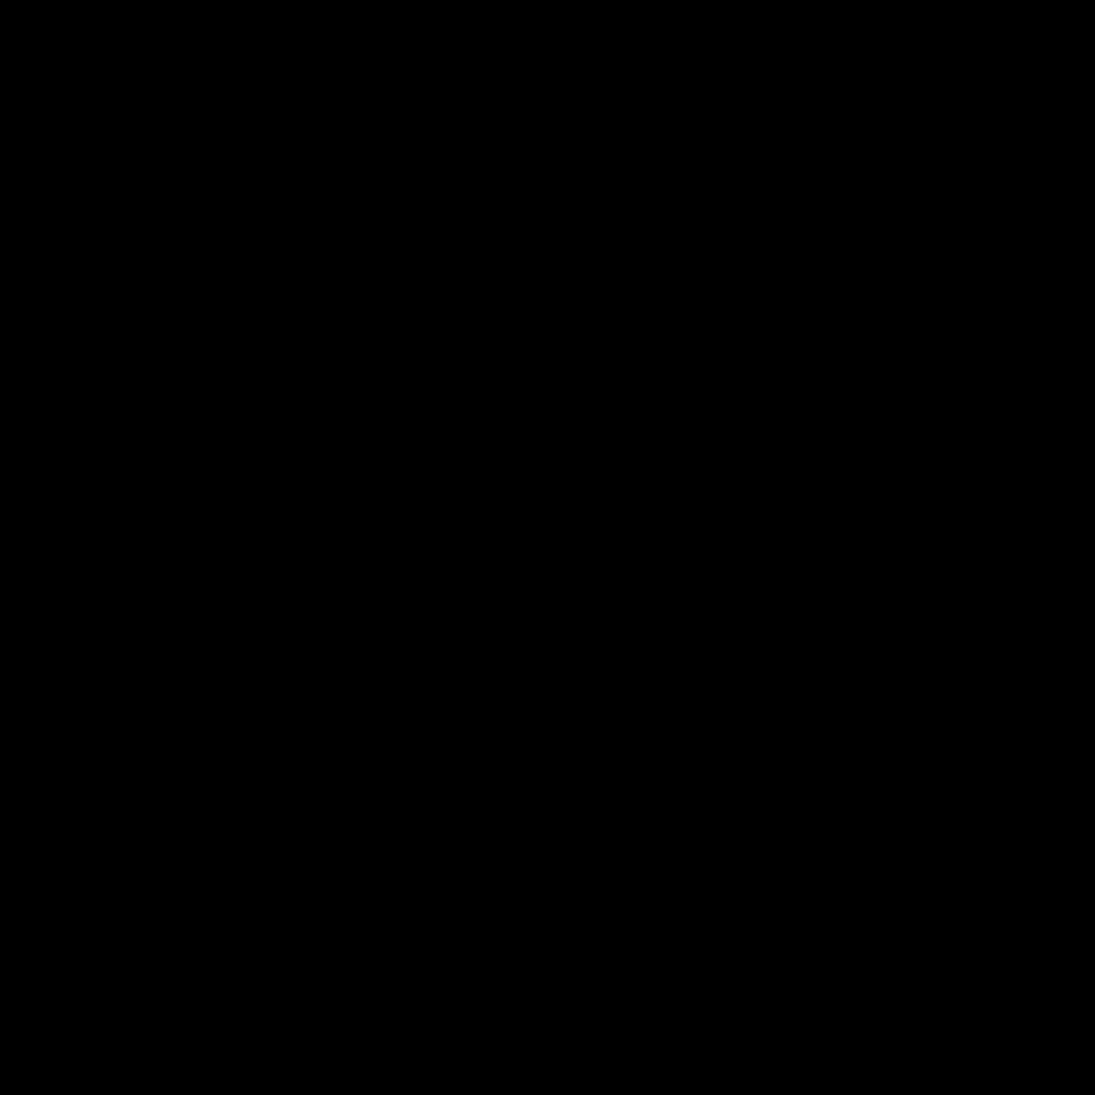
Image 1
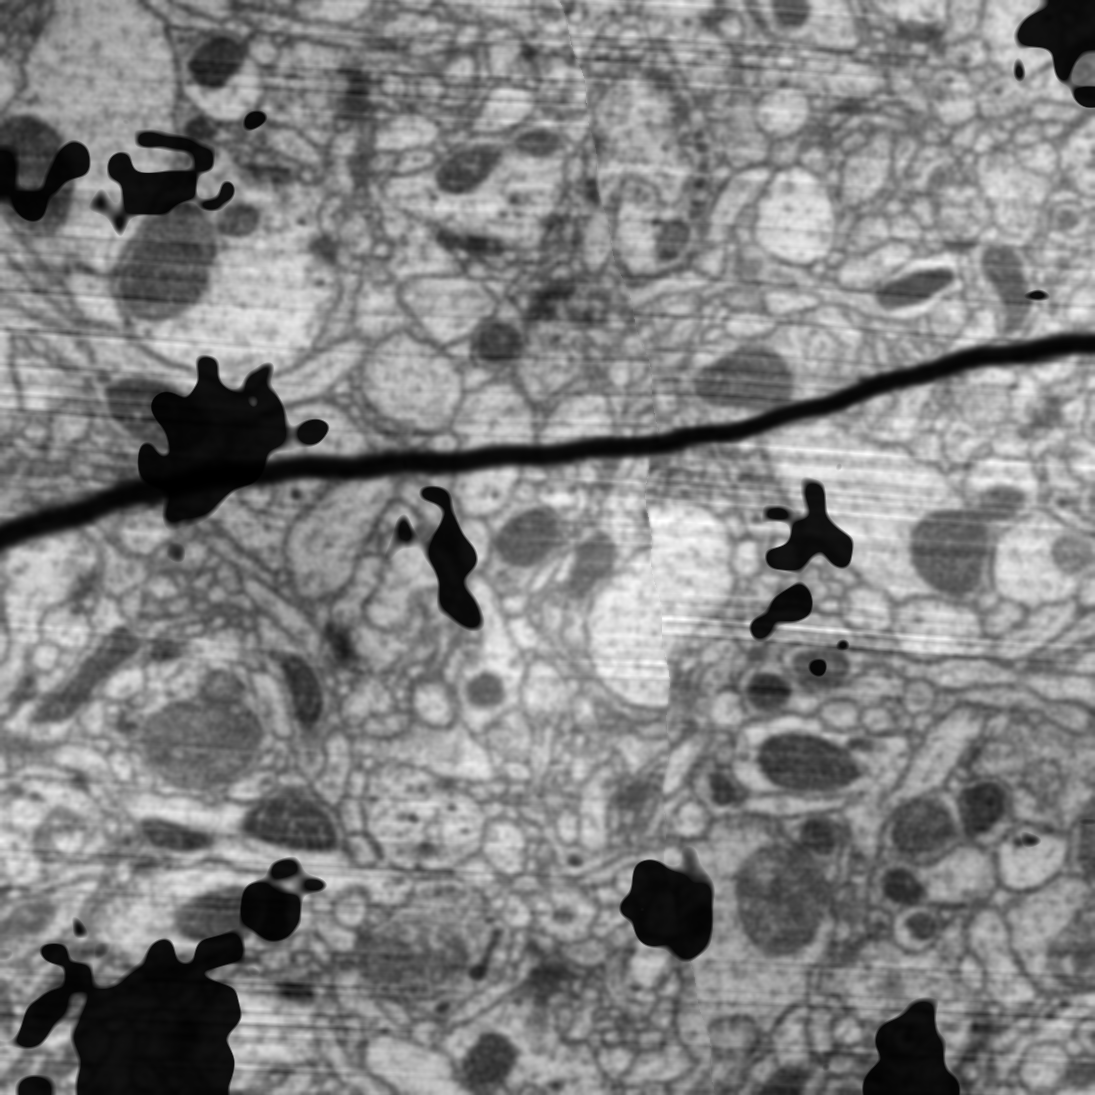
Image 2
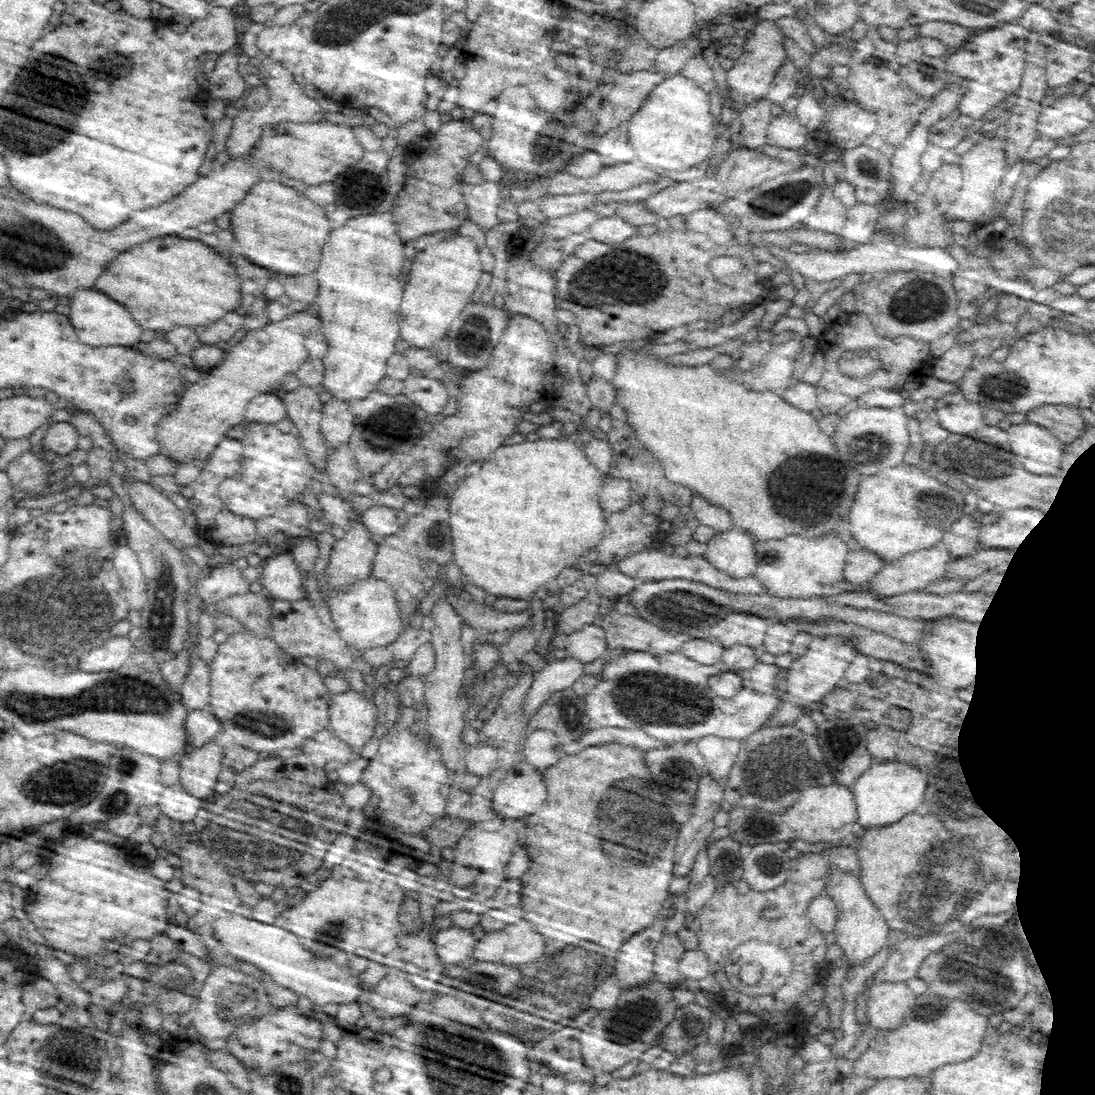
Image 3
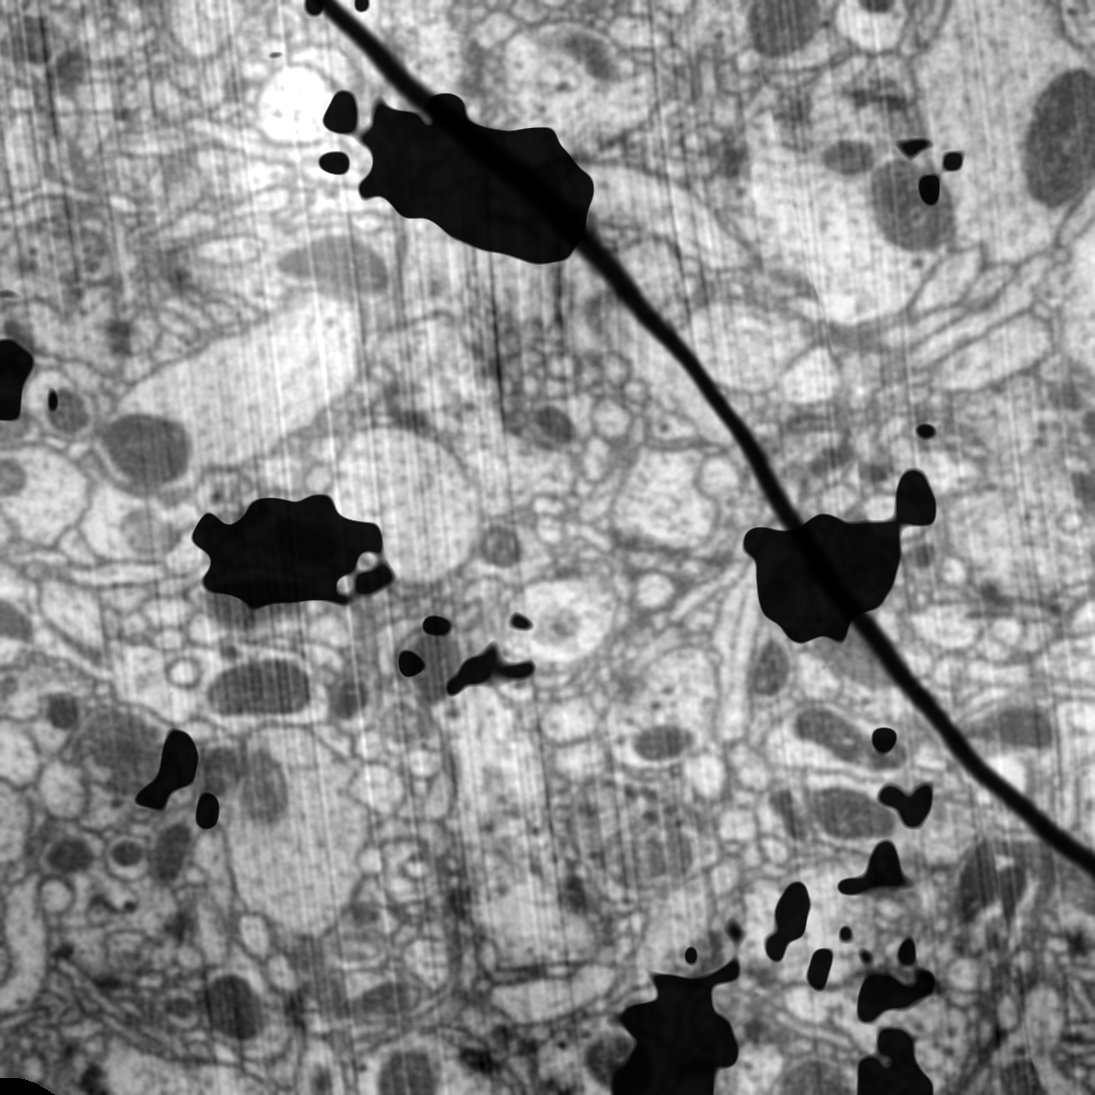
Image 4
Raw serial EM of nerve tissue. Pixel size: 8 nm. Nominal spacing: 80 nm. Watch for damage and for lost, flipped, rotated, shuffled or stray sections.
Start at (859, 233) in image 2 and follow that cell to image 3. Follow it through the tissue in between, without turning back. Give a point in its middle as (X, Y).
(756, 117)

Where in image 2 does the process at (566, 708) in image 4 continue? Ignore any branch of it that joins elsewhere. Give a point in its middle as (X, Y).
(505, 846)

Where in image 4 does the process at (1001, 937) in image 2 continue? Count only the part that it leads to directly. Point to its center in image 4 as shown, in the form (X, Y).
(25, 927)

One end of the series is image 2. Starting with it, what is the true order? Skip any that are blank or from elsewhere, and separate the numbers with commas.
2, 3, 4

